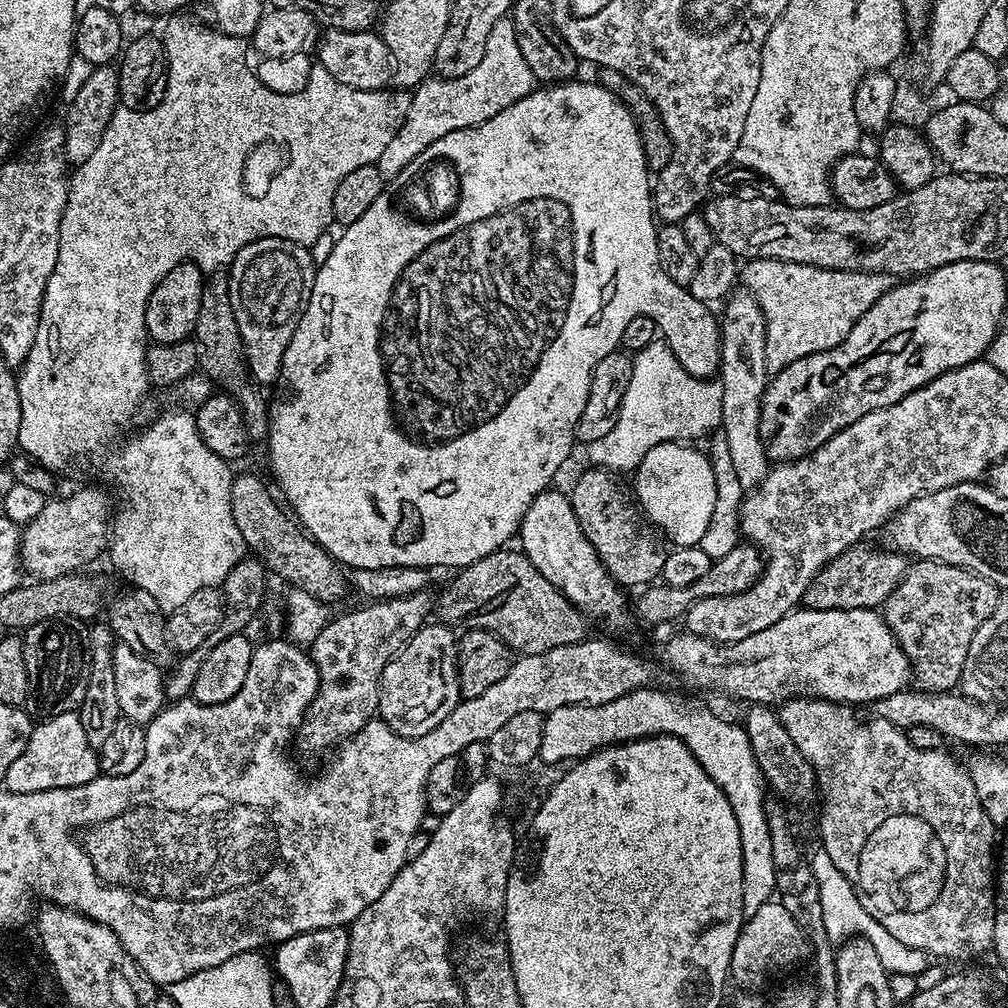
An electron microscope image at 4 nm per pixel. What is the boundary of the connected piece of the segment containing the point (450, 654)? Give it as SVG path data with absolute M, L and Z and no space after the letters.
M443 622L432 623L419 628L408 645L388 663L386 670L382 670L379 719L390 726L392 732L406 738L430 734L462 699L456 669L457 633Z

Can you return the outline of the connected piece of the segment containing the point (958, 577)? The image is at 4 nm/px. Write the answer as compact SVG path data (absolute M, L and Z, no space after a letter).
M917 559L915 563L909 567L890 598L884 601L882 615L912 666L915 683L920 683L917 685L925 692L951 692L960 683L960 675L966 666L966 654L978 626L982 626L982 622L994 614L1002 599L1002 592L995 584L971 572L969 568L950 566L937 560Z

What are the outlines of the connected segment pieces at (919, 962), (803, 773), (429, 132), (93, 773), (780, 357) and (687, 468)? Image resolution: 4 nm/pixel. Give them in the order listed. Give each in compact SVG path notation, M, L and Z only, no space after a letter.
M823 850L817 851L817 856L813 855L810 863L814 870L814 878L818 880L818 894L822 898L822 918L826 934L833 942L843 942L854 936L865 936L874 946L874 950L878 950L878 958L882 958L882 966L889 974L915 977L928 968L930 957L927 952L898 942L898 938L888 933L886 926L874 922L874 918L866 914L862 902L858 902L856 897L855 886L848 881L846 874L842 874L842 870L838 870L838 866L834 866L834 862L830 862L830 854L826 854Z
M754 704L747 709L749 712L742 719L742 727L750 738L750 746L754 750L754 758L758 762L765 781L777 788L779 795L784 798L793 796L796 800L808 800L812 796L812 790L817 789L818 773L812 767L812 763L794 746L794 738L782 726L780 717L775 707L766 704Z
M511 18L494 22L490 42L486 42L486 54L482 54L482 62L478 62L470 74L449 80L429 78L416 85L406 122L402 122L390 146L382 150L382 158L378 161L380 173L386 178L397 176L403 168L416 161L426 146L438 142L438 138L446 138L446 134L454 130L477 128L482 122L494 118L494 114L502 114L502 110L526 98L526 94L533 92L537 84L530 66L526 66L526 58L522 58L522 50L518 50L514 22Z
M73 710L41 719L33 727L26 742L26 750L22 750L22 754L18 754L18 759L10 765L10 770L6 770L2 788L14 794L34 794L42 790L86 786L86 782L100 775L97 749L86 742L86 730L82 730L79 711Z
M749 260L742 268L742 284L765 316L765 358L769 369L778 373L798 358L843 342L858 318L888 291L890 280L883 272L843 272L798 262Z
M684 442L659 444L654 446L654 450L650 450L650 454L646 454L646 458L642 458L642 462L634 469L635 476L634 492L641 501L660 500L663 496L668 496L668 536L673 540L671 543L682 548L699 545L702 534L706 534L706 526L710 526L716 497L714 470L707 455L701 449L699 452L696 446L689 446Z

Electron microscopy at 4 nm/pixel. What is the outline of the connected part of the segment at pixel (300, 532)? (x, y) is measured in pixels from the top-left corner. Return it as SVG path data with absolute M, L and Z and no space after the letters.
M252 472L232 477L230 514L234 514L234 526L238 526L238 534L242 534L245 549L263 562L265 569L273 577L281 576L286 583L292 584L288 586L310 594L315 600L331 602L335 596L344 592L341 565L283 507L280 509L276 505L277 497L273 489L269 488Z

